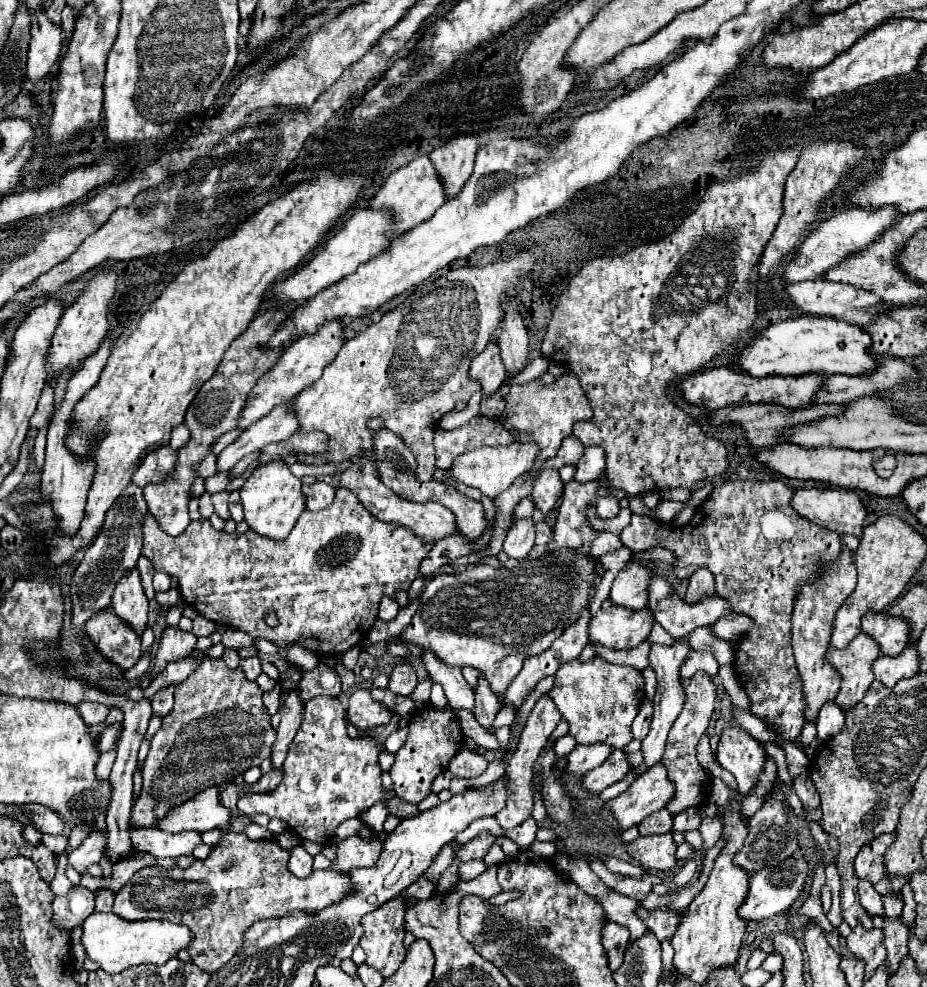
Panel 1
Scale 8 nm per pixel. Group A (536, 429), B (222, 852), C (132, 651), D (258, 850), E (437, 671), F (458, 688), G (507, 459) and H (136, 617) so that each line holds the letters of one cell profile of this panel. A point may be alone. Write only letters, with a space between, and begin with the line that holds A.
A
B D
C
E F
G
H

